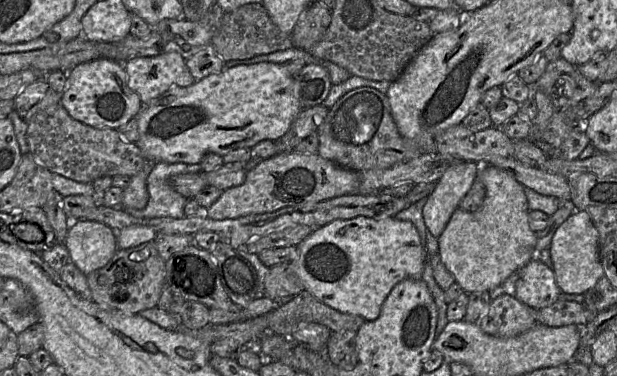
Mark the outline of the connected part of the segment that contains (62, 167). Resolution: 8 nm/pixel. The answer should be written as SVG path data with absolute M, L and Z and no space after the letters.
M61 103L37 112L28 122L29 152L50 172L81 183L104 176L132 177L140 172L146 159L136 143L124 140L118 130L97 129L74 120Z

